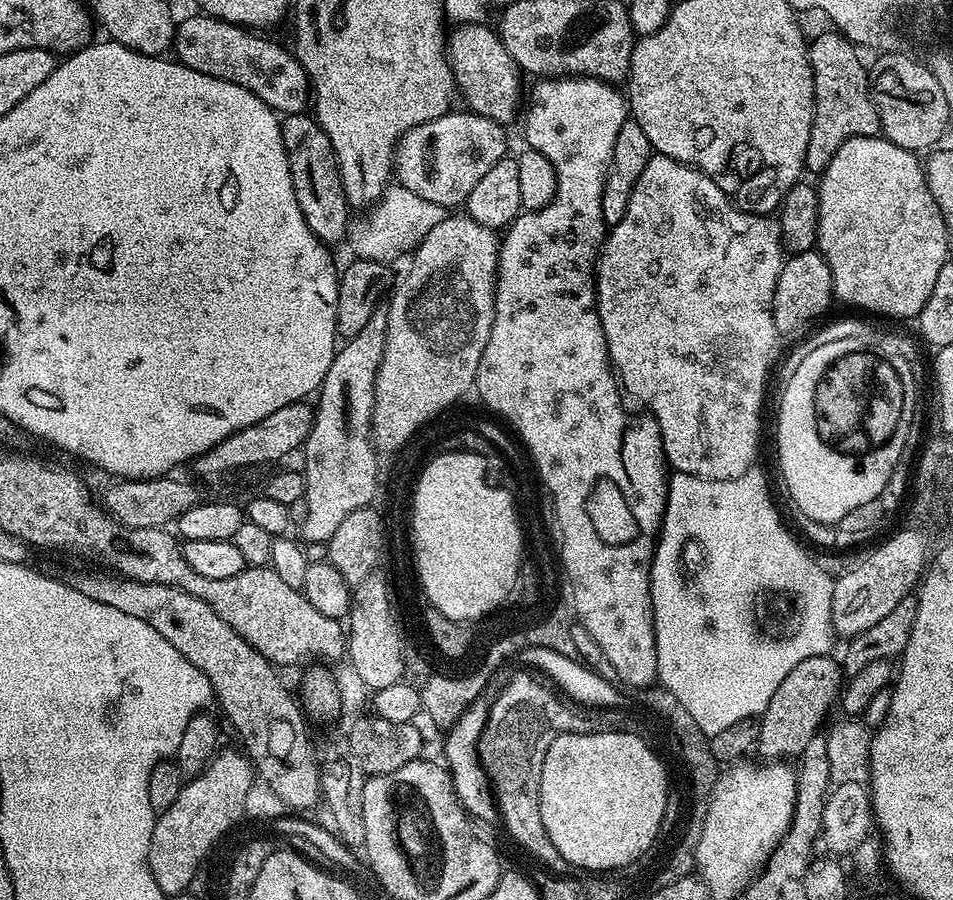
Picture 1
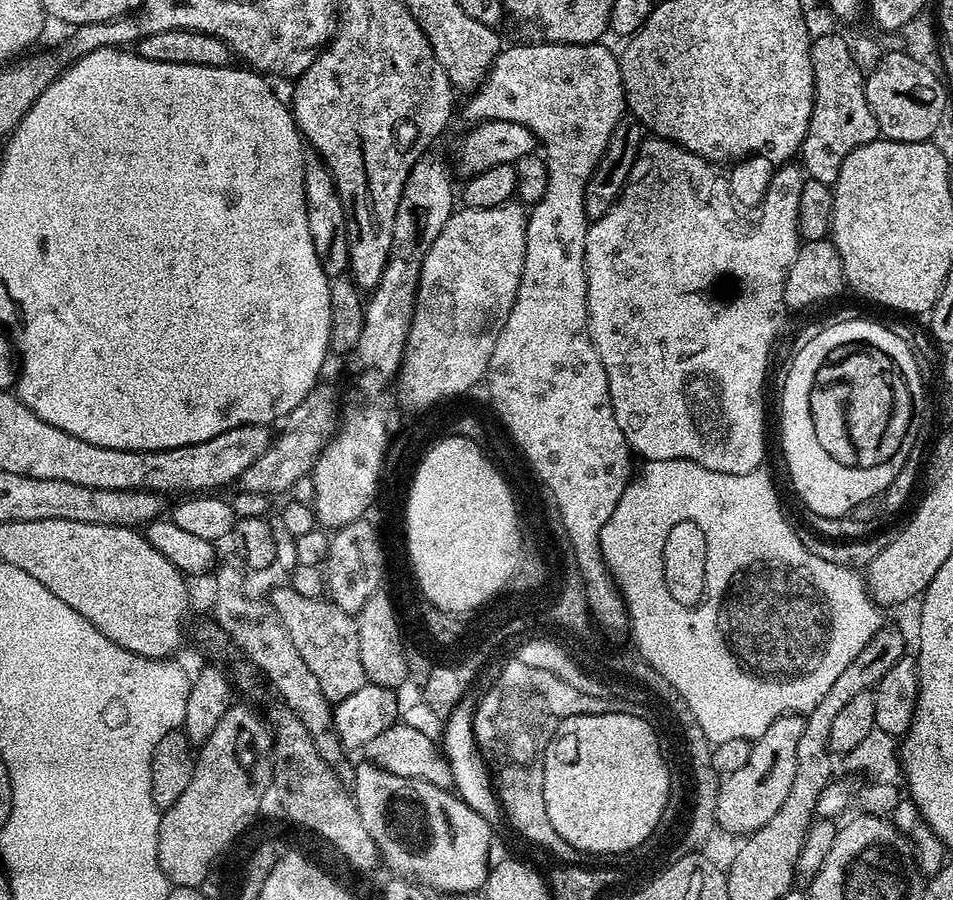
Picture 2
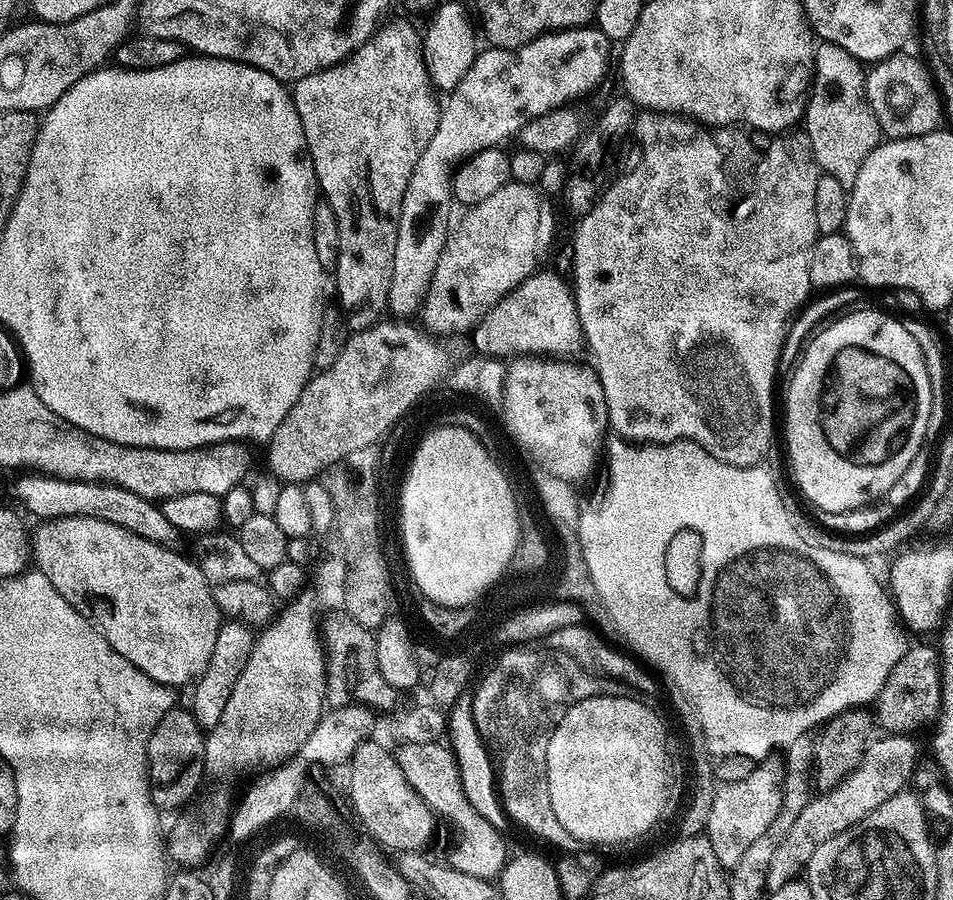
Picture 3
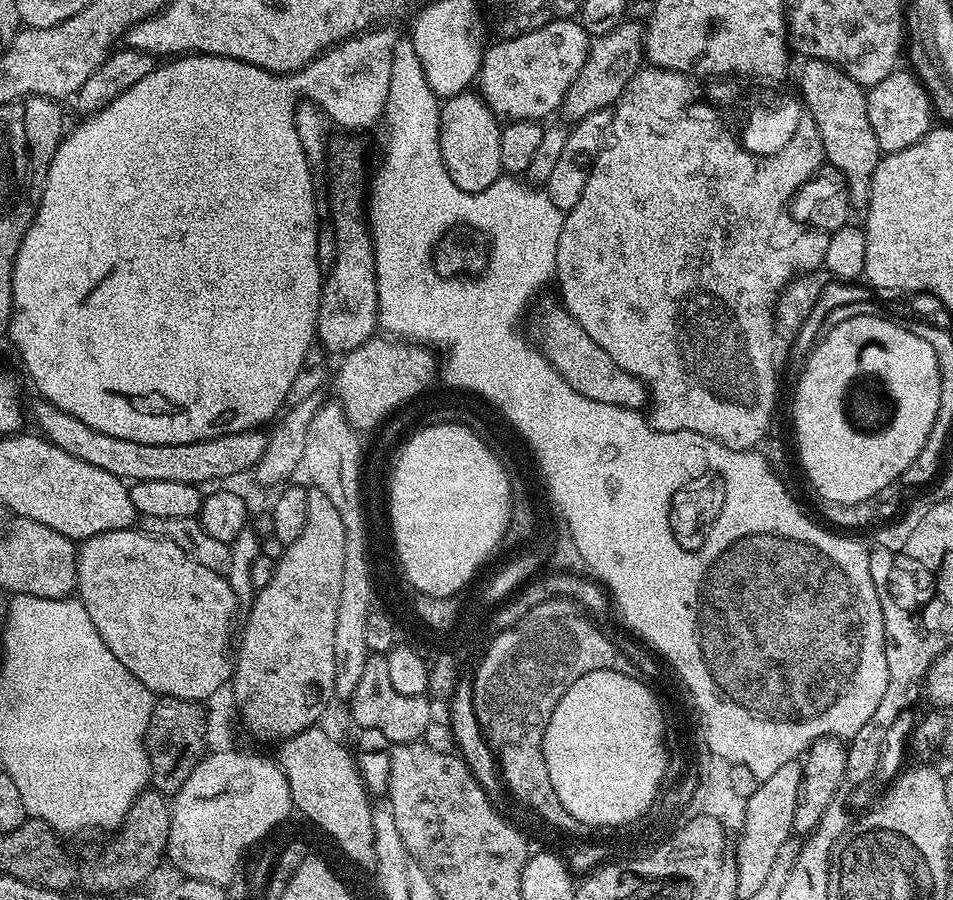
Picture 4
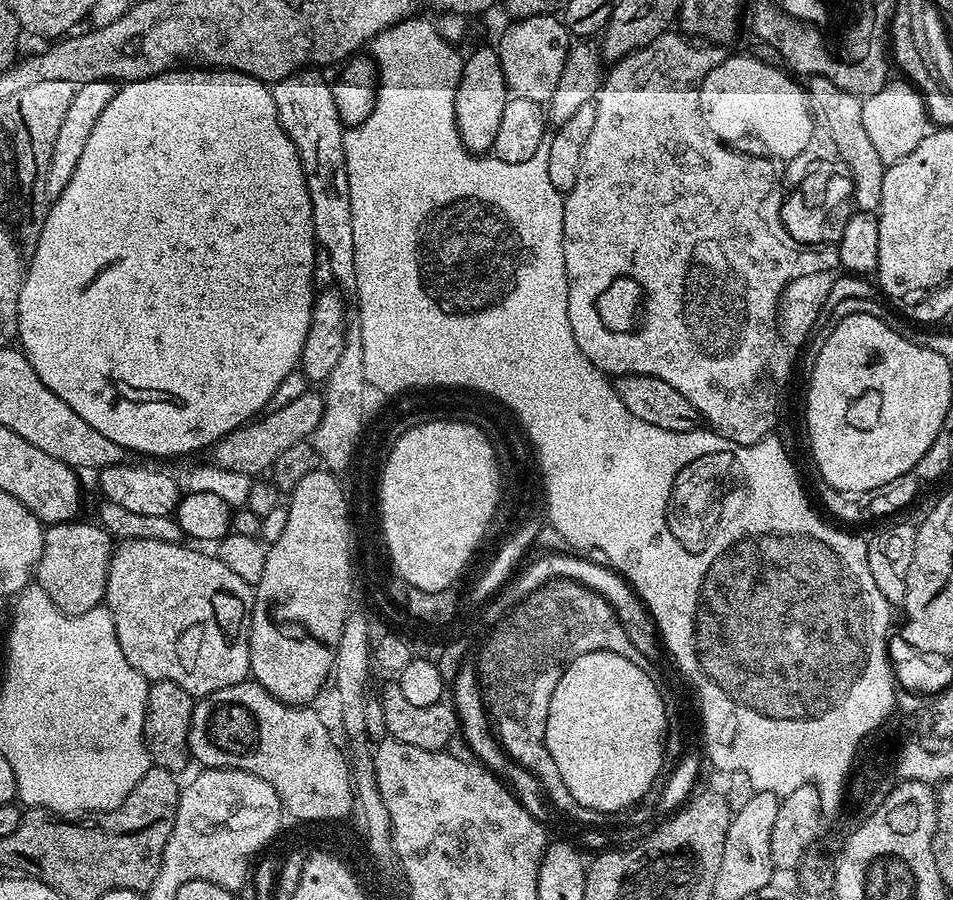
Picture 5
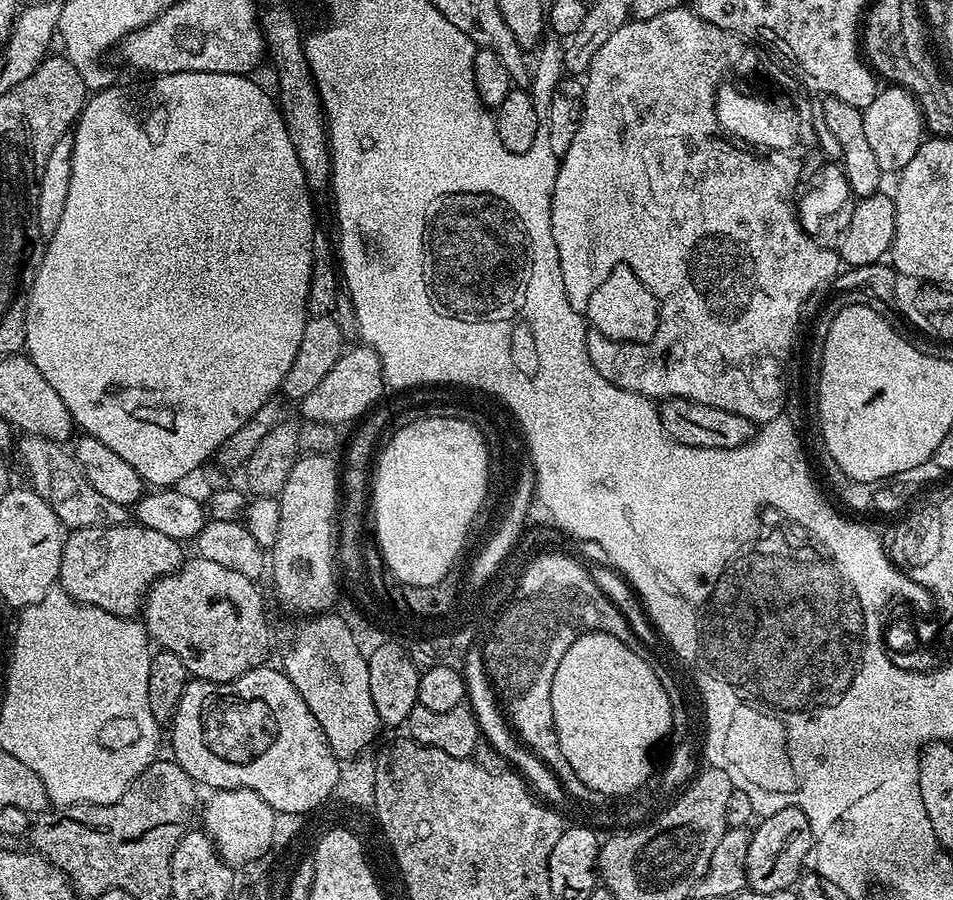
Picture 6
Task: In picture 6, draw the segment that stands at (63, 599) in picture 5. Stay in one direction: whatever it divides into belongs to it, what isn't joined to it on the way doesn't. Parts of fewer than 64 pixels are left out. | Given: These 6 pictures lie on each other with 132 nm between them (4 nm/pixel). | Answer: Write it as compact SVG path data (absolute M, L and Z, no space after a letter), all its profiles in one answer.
M135 522L113 528L78 528L69 531L64 537L58 584L67 596L77 600L79 604L89 604L115 616L132 618L141 611L152 583L177 571L184 563L186 553L180 548L183 548L181 541L166 538L166 534L159 530L150 530Z

